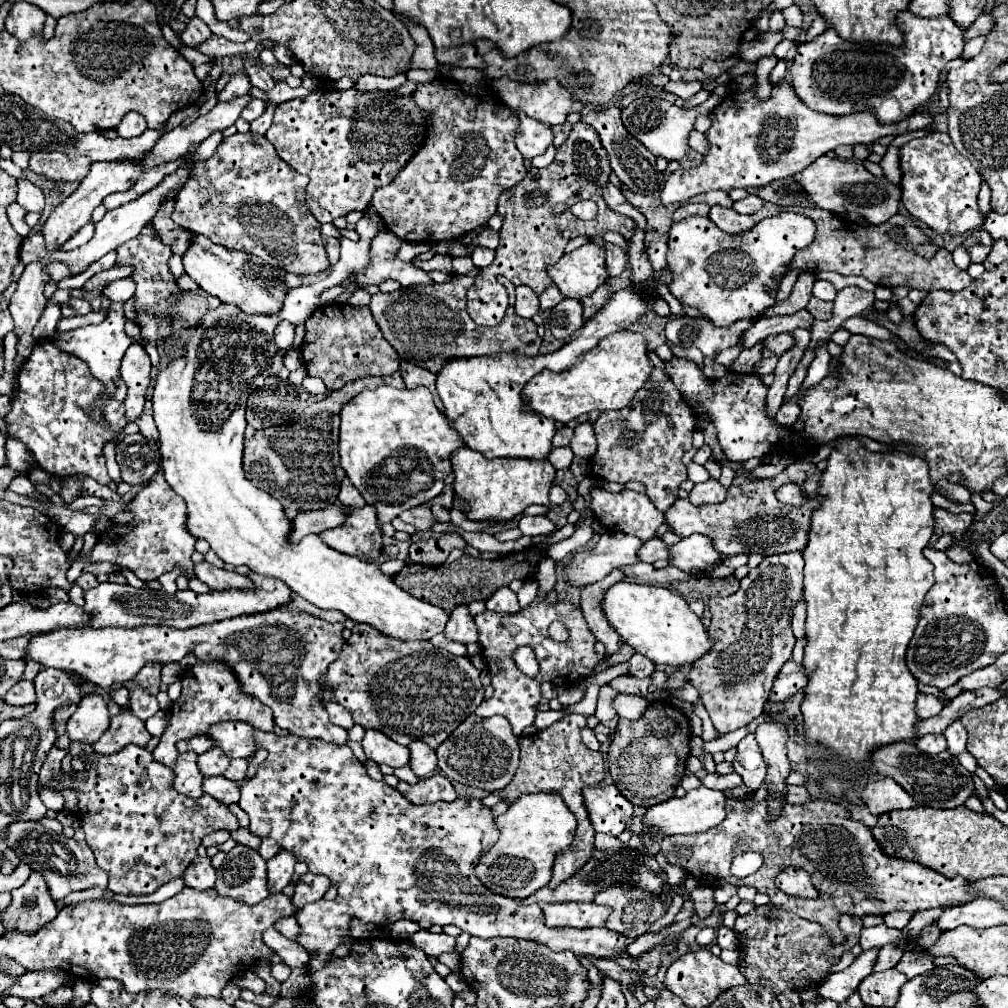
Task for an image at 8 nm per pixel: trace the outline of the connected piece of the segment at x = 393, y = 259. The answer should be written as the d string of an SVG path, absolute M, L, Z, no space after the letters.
M381 230L371 240L371 262L367 268L351 274L347 280L343 280L343 286L357 284L359 288L365 286L379 286L383 280L391 278L397 280L401 286L413 286L413 284L431 284L433 280L423 272L421 268L415 268L411 262L403 262L397 258L397 250L401 246L401 238L395 236L391 230Z

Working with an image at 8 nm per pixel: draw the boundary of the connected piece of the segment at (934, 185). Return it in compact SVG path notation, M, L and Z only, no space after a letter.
M933 132L925 138L911 140L901 148L901 202L907 212L927 224L937 234L959 236L983 226L985 216L977 206L981 174L965 156L955 152L949 134Z

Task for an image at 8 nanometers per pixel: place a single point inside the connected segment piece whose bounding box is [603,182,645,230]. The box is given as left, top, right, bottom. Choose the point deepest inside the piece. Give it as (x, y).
(613, 198)

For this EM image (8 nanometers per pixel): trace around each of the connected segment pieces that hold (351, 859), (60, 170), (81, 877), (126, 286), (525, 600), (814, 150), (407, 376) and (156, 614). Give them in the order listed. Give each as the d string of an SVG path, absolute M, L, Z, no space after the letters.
M255 730L255 744L257 748L265 748L269 752L269 756L265 758L263 764L259 764L257 768L257 774L255 778L247 780L243 786L241 786L241 800L239 800L239 806L249 814L249 820L251 820L251 826L249 826L249 832L259 836L259 838L273 838L283 850L291 852L299 862L305 862L309 866L309 872L313 874L323 874L331 880L331 884L337 888L337 898L335 900L317 900L313 904L307 904L303 906L301 910L295 912L295 918L301 926L301 934L299 934L299 942L303 942L303 948L307 948L311 952L311 968L321 968L329 958L331 958L331 952L341 944L345 942L347 938L351 938L351 920L357 918L359 922L363 924L393 924L397 920L411 920L411 922L417 922L421 928L429 930L431 926L447 926L447 924L453 924L453 926L459 926L463 932L471 934L471 936L479 936L479 938L495 938L495 936L513 936L513 938L523 938L523 940L533 940L533 942L539 942L539 944L545 944L547 948L555 950L555 952L563 952L563 950L569 950L573 952L575 956L593 956L593 958L619 958L625 948L627 948L627 938L625 936L619 936L617 932L611 932L607 928L587 928L587 930L575 930L575 928L549 928L543 924L543 912L539 908L539 904L531 904L531 906L523 906L519 904L519 900L507 900L505 896L495 896L491 892L487 892L487 888L483 888L483 884L479 884L479 880L475 880L475 874L473 874L473 868L479 860L479 856L483 856L483 852L487 852L499 832L495 832L495 818L491 814L489 808L485 808L481 804L481 800L477 798L457 798L455 802L447 804L447 802L435 802L435 804L425 804L425 806L415 806L407 800L403 800L403 796L399 796L399 792L391 786L387 786L383 780L377 782L373 778L369 778L365 766L353 756L351 748L349 746L333 746L333 744L323 744L323 740L307 740L307 738L297 738L297 736L277 736L273 732L259 732Z
M33 152L29 156L29 170L49 180L81 182L89 166L91 160L87 160L87 156L77 156L73 160L61 152Z
M11 822L7 826L7 832L3 834L3 840L7 842L9 848L17 852L21 862L29 864L31 870L39 872L45 878L51 898L55 902L63 900L71 892L79 892L79 890L87 890L95 886L107 888L107 872L97 866L93 852L85 842L81 844L77 840L69 840L65 834L55 834L51 830L45 830L39 822L35 824Z
M125 278L125 280L115 280L109 284L109 288L103 292L111 302L115 300L129 300L135 292L135 282L131 278Z
M527 580L523 584L523 588L517 592L517 596L519 596L519 604L523 608L527 608L535 600L535 596L537 596L537 580Z
M781 80L781 82L771 84L771 86L773 86L773 90L771 90L769 100L759 100L757 94L755 94L755 88L745 90L745 92L731 90L721 100L721 104L711 110L711 114L709 114L711 128L705 132L705 138L709 142L709 152L705 154L705 158L703 158L703 162L699 166L691 168L691 170L676 170L670 175L667 182L665 182L663 192L661 192L663 204L675 204L675 202L683 204L689 198L693 198L697 194L703 194L707 190L725 190L725 192L729 192L733 188L749 188L749 186L757 188L757 186L769 184L773 180L797 174L799 170L807 168L813 160L817 160L819 156L835 150L841 144L847 144L847 146L865 144L867 146L867 144L877 142L883 136L899 136L903 132L923 130L923 128L927 128L933 122L933 118L931 118L927 108L921 108L915 114L911 114L905 120L895 122L895 124L881 124L873 116L873 112L867 112L867 110L865 112L847 114L847 116L821 114L821 112L815 112L815 110L807 108L797 98L797 94L793 92L793 88L791 88L791 84L787 80Z
M399 358L399 361L400 373L401 376L403 376L403 380L405 380L405 386L407 386L409 390L411 390L411 388L417 388L417 386L429 388L431 394L433 394L437 408L441 410L441 408L443 408L443 402L439 400L436 392L436 375L431 374L431 372L425 370L425 368L419 368L419 366L415 366L415 364L409 364L409 362L405 362L402 358Z
M249 572L247 578L253 582L251 590L211 590L207 594L195 594L191 590L177 590L175 594L167 594L163 590L149 590L149 588L133 588L129 584L113 584L105 582L97 588L91 588L85 592L85 606L83 610L91 616L89 626L91 628L103 628L103 626L169 626L177 630L211 624L243 614L259 614L269 612L279 606L285 606L291 602L293 594L287 584L283 584L277 578L267 578L255 572Z

